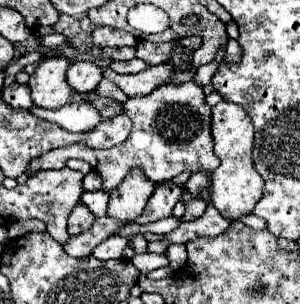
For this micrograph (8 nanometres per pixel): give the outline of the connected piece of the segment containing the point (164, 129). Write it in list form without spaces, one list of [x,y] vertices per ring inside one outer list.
[[[193,81],[179,83],[179,85],[163,85],[145,97],[131,97],[123,103],[125,113],[133,121],[131,135],[117,147],[111,149],[91,149],[83,143],[67,145],[45,153],[43,157],[35,159],[27,173],[33,175],[41,169],[63,169],[69,159],[83,159],[87,161],[103,179],[103,191],[111,193],[119,187],[123,177],[135,167],[139,167],[145,177],[153,183],[169,181],[171,177],[189,171],[205,171],[213,173],[219,167],[219,159],[213,153],[213,137],[211,137],[211,109],[205,103],[205,93]]]

